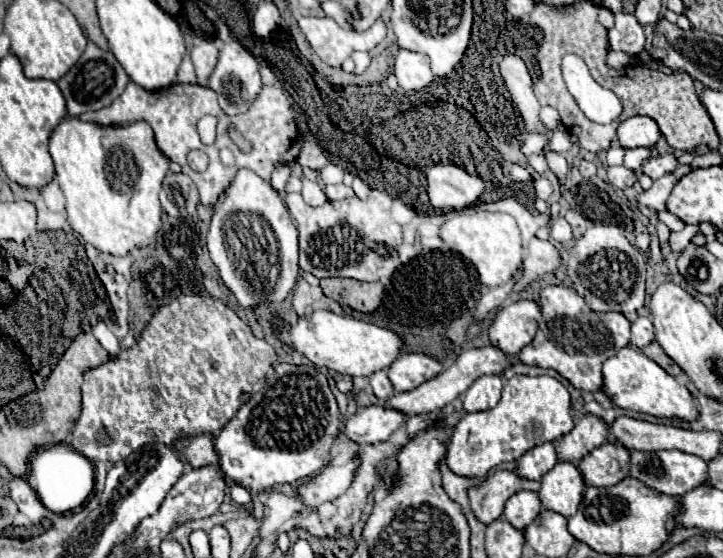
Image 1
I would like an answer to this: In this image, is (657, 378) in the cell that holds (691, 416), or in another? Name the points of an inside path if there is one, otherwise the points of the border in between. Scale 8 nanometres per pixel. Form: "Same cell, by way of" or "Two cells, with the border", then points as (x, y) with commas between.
Same cell, by way of (674, 397)

